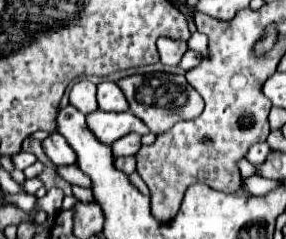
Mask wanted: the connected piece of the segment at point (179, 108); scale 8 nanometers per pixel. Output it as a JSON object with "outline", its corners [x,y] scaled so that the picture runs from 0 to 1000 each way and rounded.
{"outline":[[[514,305],[514,314],[458,314],[437,331],[416,331],[409,356],[437,389],[458,473],[479,481],[528,556],[563,565],[584,540],[598,540],[619,506],[661,506],[682,498],[710,464],[710,414],[682,372],[654,347],[640,314],[591,314],[591,305]]]}

